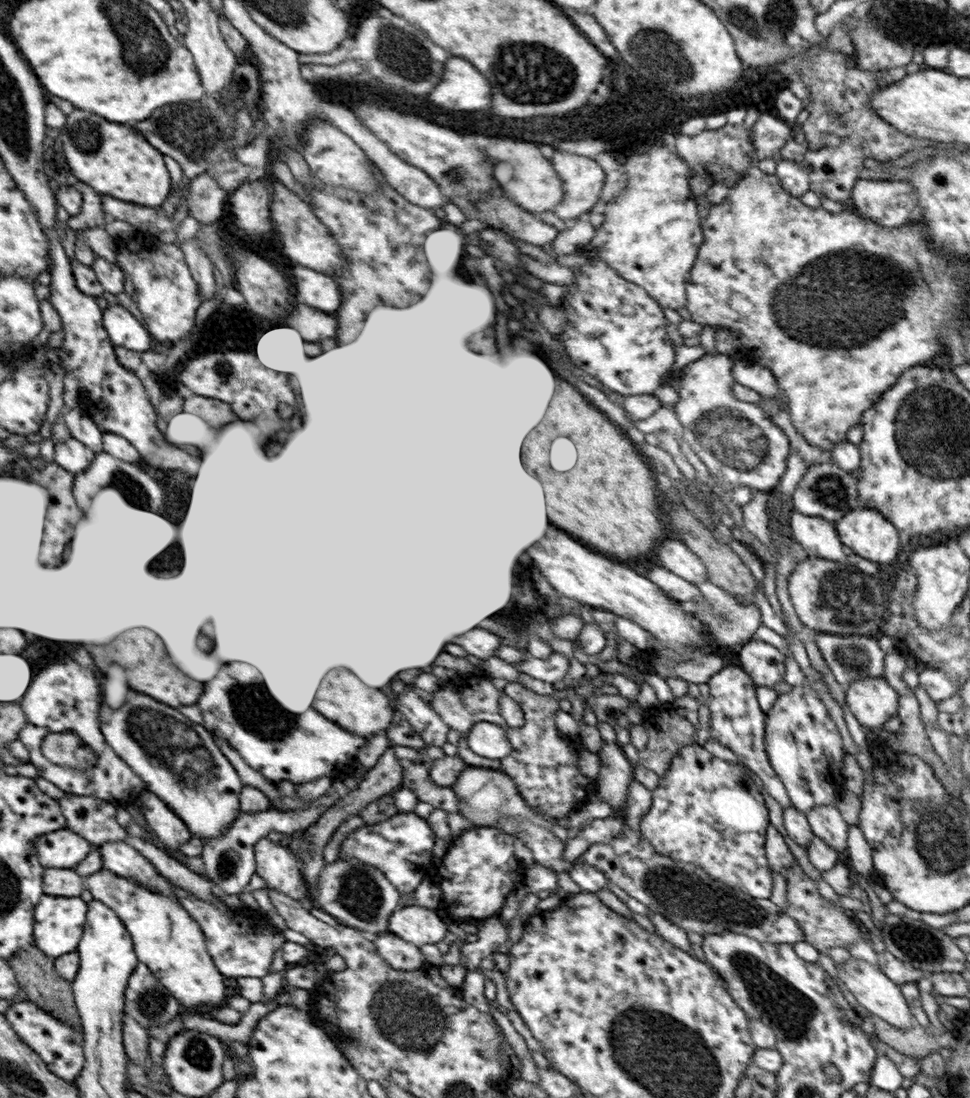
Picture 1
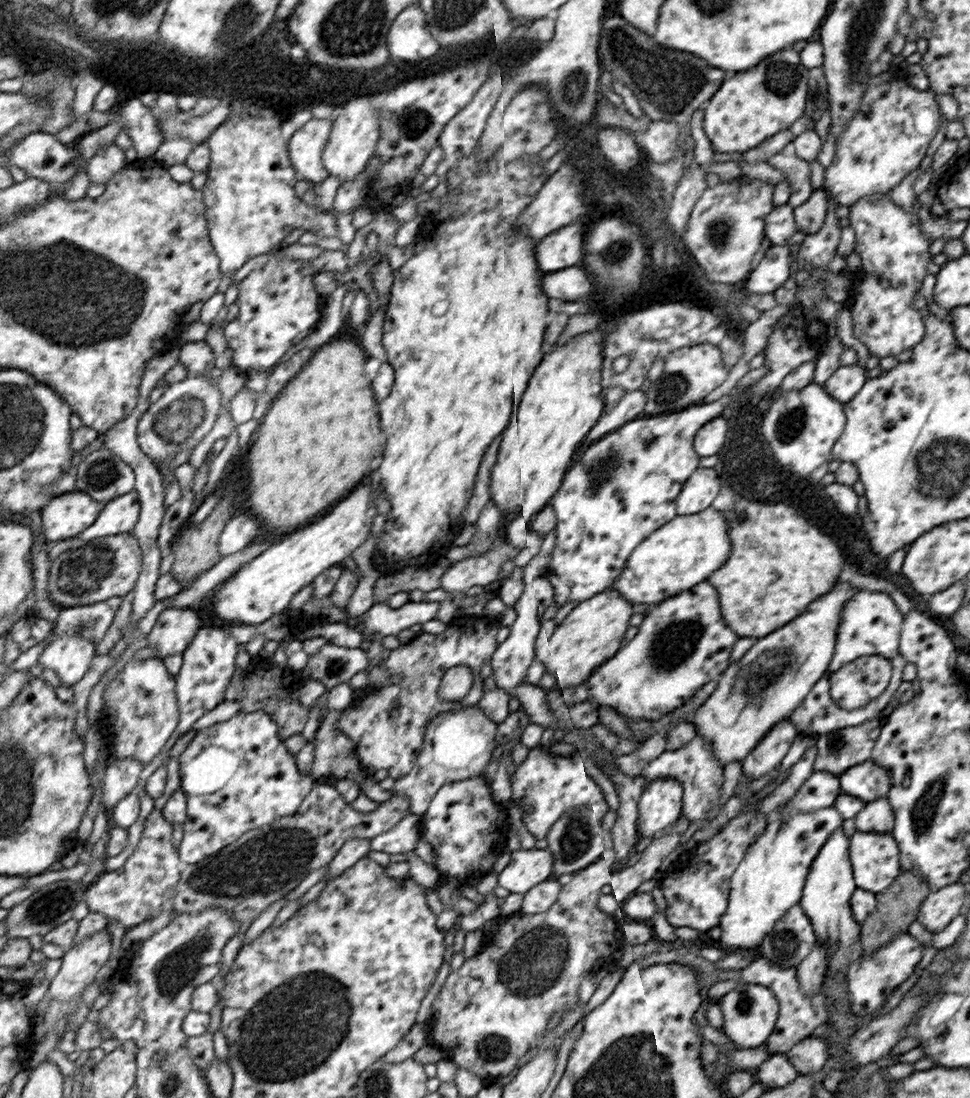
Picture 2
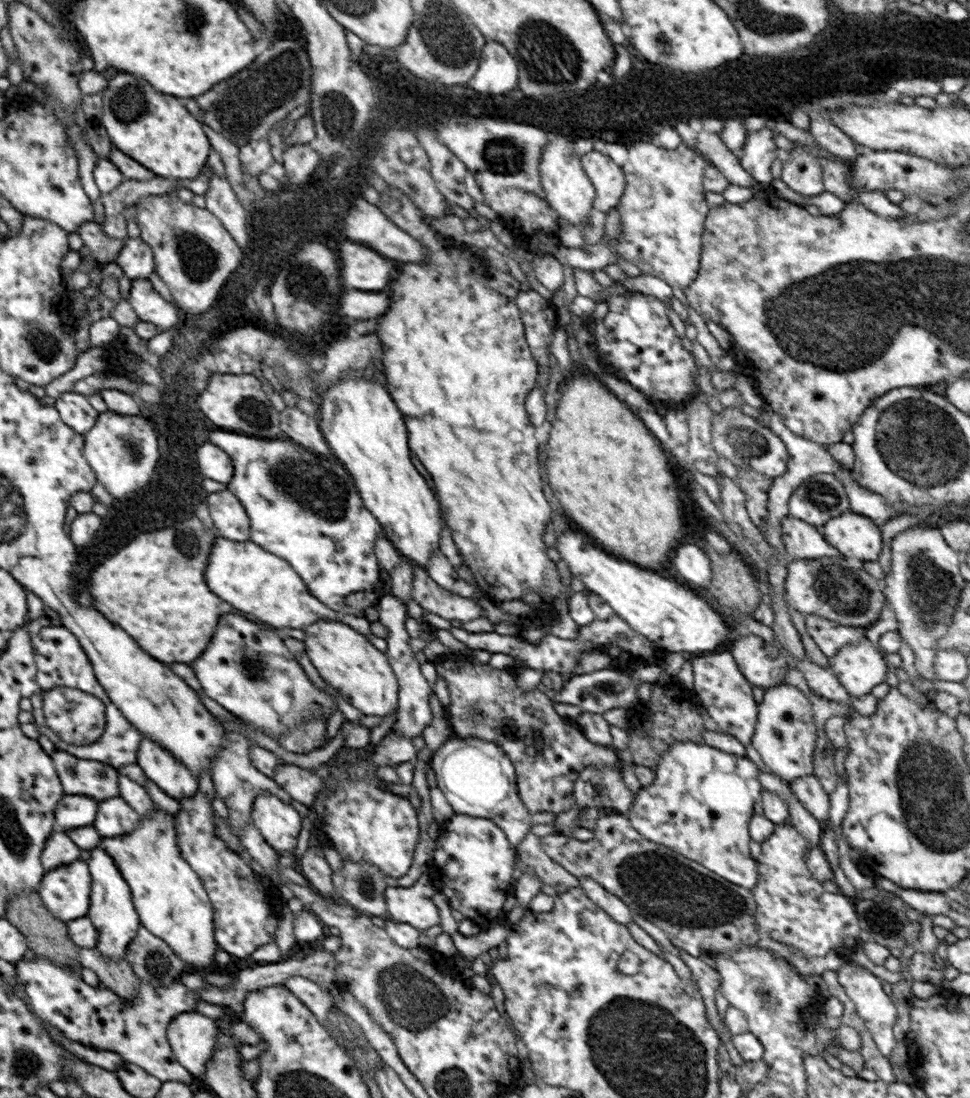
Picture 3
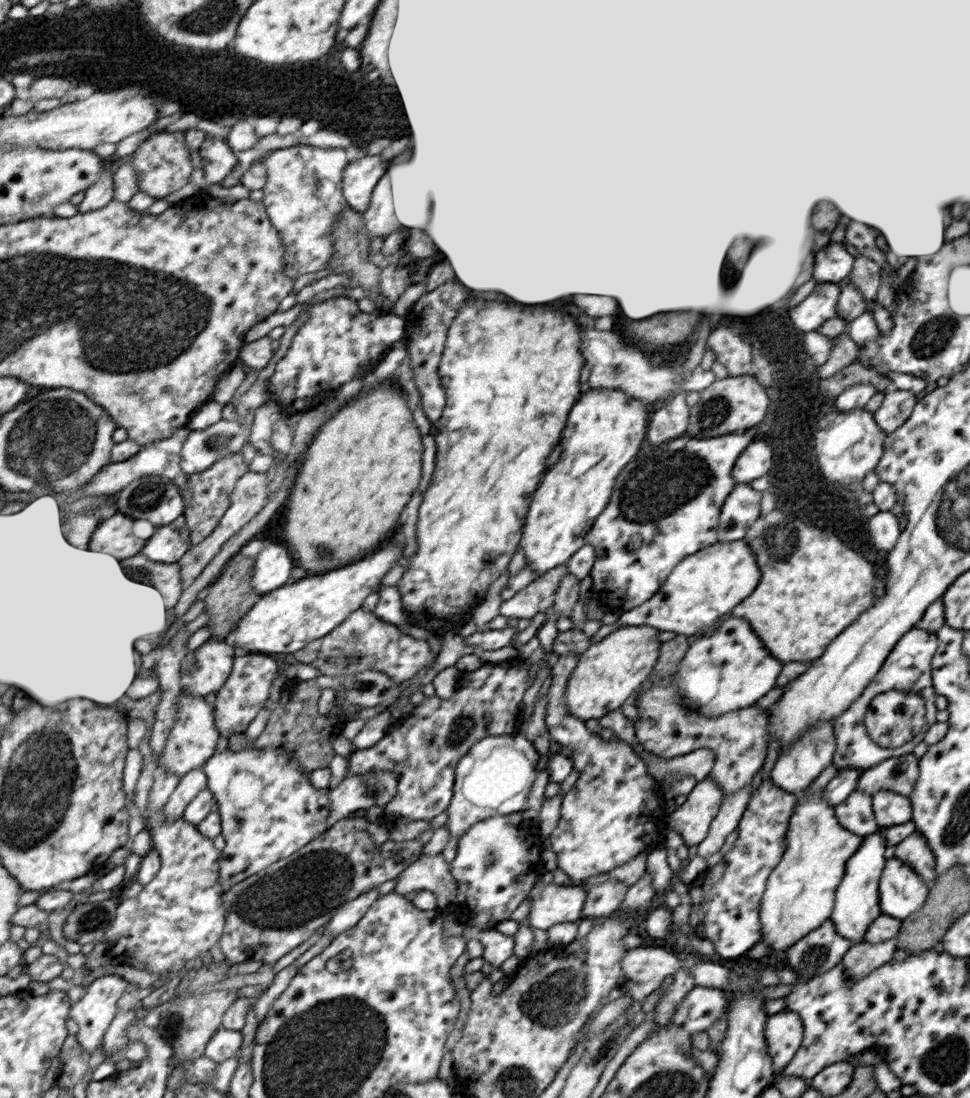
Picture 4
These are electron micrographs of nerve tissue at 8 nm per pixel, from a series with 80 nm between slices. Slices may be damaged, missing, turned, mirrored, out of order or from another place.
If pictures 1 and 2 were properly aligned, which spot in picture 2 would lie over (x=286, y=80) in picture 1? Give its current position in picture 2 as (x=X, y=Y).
(x=569, y=36)

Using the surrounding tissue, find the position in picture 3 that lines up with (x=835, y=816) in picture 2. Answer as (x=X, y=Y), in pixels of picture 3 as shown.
(x=104, y=847)

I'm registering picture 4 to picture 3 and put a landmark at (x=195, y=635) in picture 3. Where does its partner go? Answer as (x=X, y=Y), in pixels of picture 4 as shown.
(x=774, y=635)

